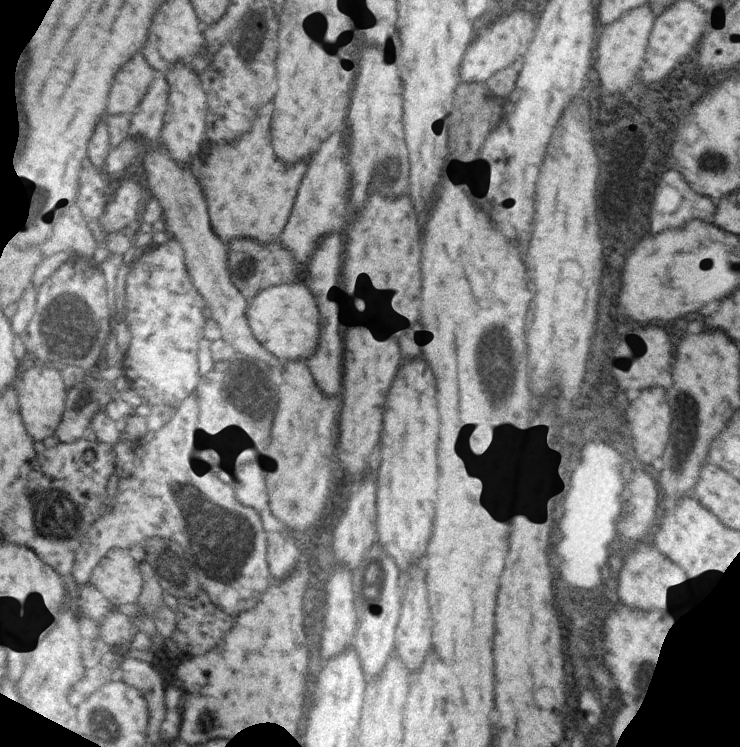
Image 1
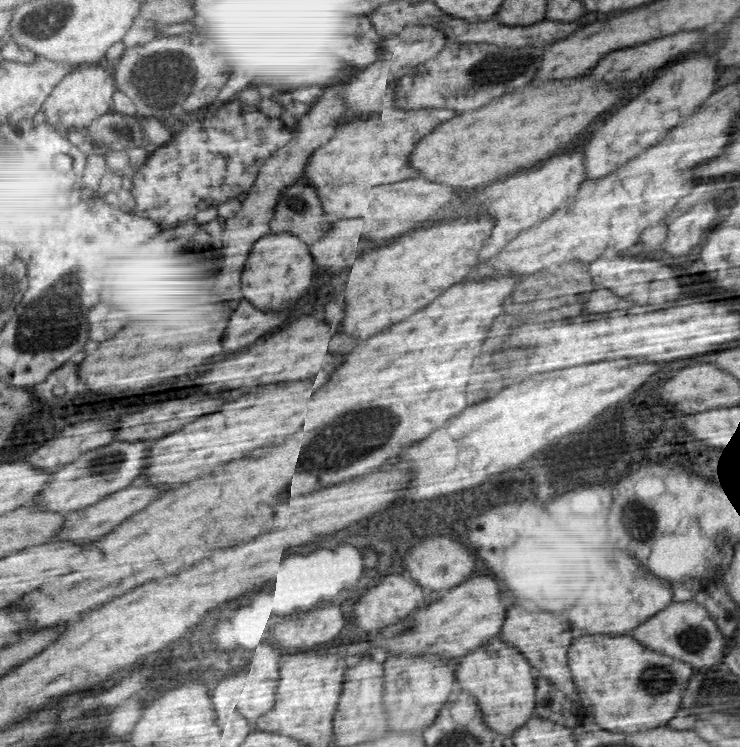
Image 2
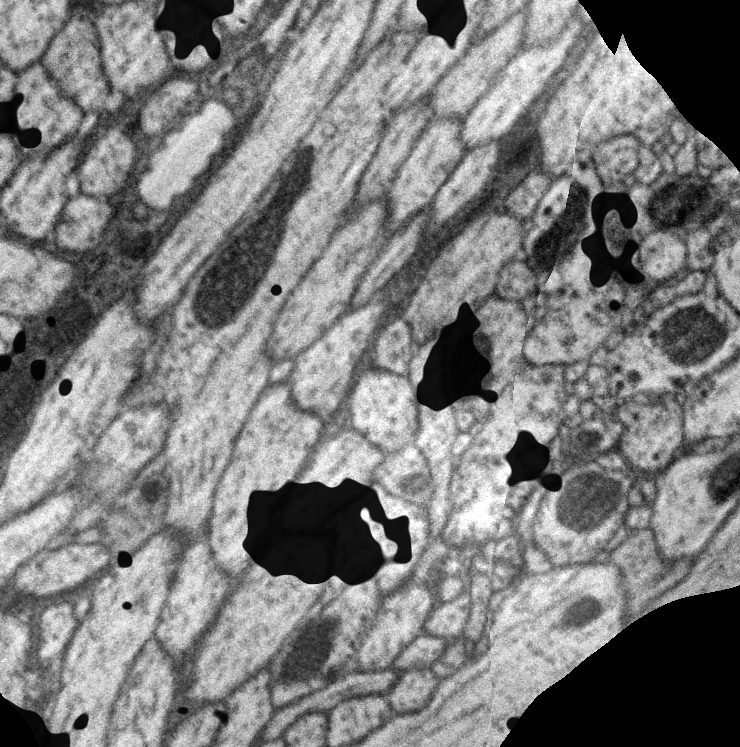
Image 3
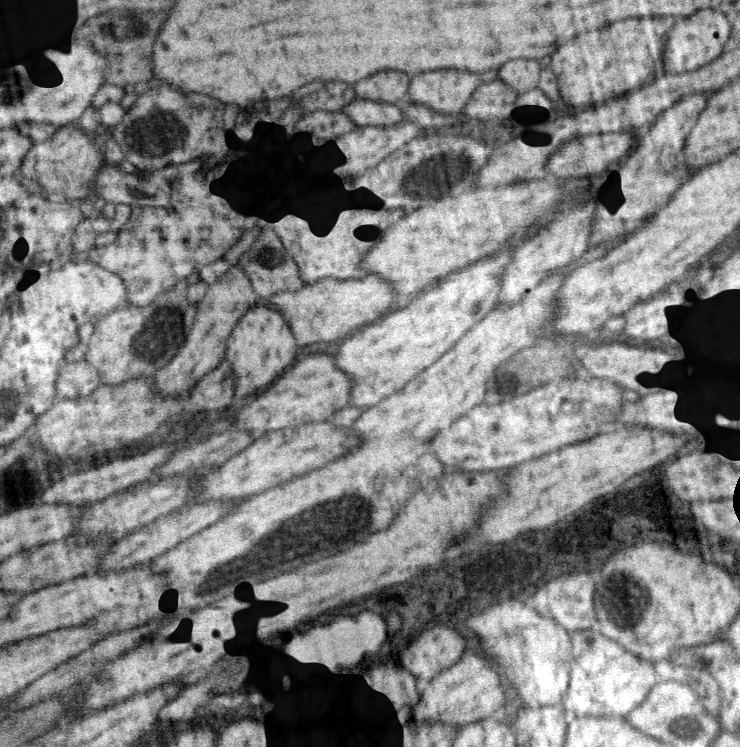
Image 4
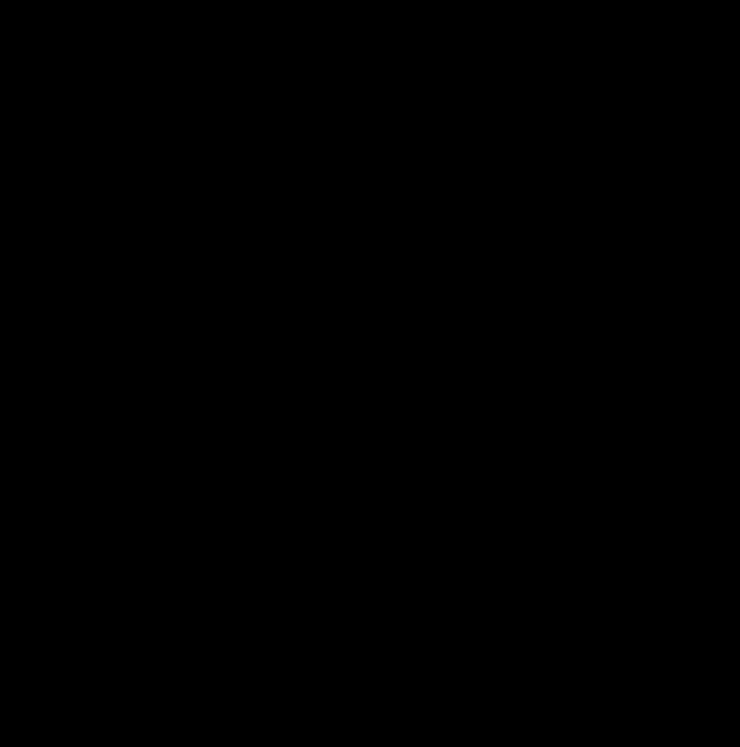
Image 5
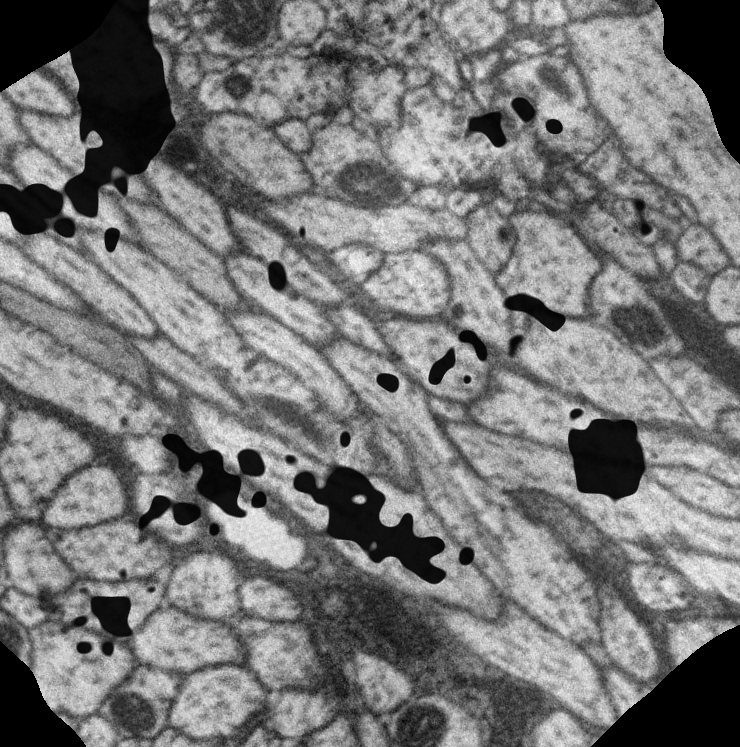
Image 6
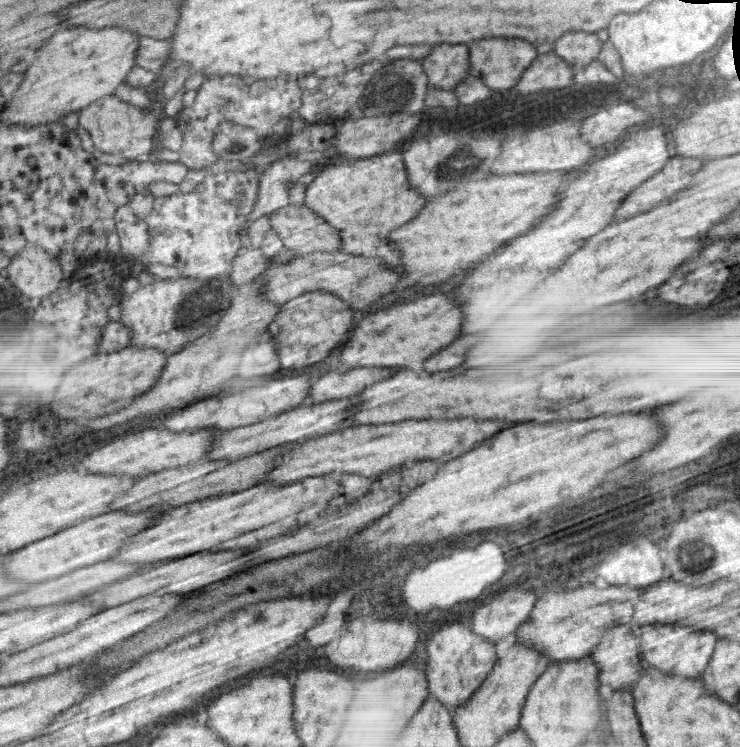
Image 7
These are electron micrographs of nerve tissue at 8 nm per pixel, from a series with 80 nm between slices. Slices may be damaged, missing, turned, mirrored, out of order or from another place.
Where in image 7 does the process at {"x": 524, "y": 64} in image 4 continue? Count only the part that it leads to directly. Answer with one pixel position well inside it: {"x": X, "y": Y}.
{"x": 578, "y": 49}

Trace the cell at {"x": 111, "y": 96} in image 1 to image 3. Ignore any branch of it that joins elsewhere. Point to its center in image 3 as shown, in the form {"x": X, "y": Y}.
{"x": 409, "y": 692}

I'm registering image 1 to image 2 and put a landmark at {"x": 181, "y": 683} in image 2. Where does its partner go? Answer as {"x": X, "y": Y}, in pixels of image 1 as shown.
{"x": 599, "y": 614}

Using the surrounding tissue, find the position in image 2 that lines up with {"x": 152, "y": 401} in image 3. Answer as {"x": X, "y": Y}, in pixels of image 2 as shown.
{"x": 478, "y": 376}

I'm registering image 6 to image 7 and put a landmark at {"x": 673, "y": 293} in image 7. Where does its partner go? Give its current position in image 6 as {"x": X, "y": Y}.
{"x": 633, "y": 566}

